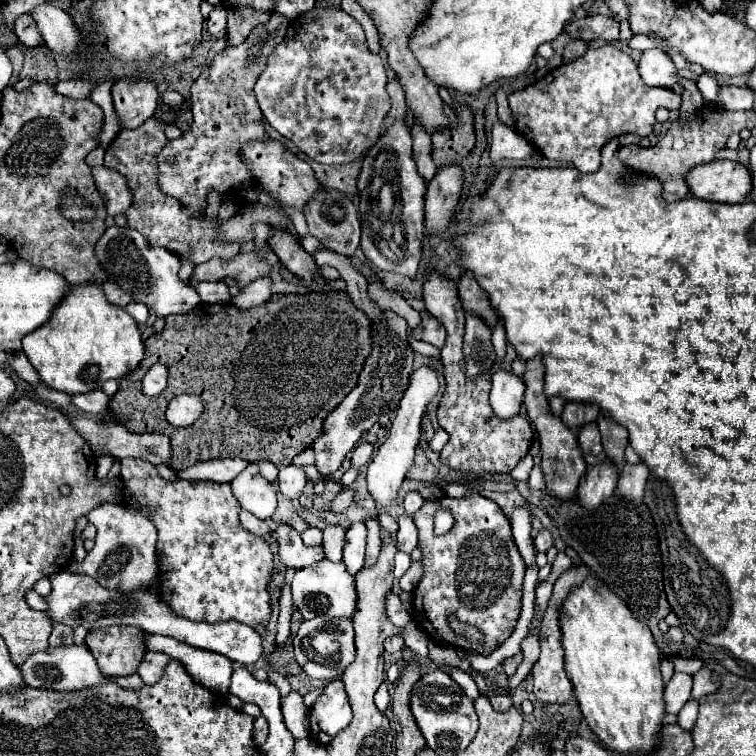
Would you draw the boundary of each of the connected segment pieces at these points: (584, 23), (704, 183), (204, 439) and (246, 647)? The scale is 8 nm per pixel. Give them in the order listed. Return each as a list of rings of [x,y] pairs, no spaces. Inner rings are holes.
[[[587,15],[585,19],[569,21],[569,25],[563,27],[563,33],[571,39],[615,43],[619,35],[619,23],[609,15]]]
[[[737,161],[701,163],[685,173],[689,191],[697,199],[719,201],[719,203],[741,203],[747,201],[751,191],[751,175]]]
[[[315,291],[305,295],[273,295],[253,309],[237,309],[227,303],[201,303],[189,313],[169,315],[165,329],[145,341],[143,361],[135,371],[119,379],[119,391],[111,397],[109,409],[133,433],[163,433],[171,437],[173,459],[169,467],[175,471],[225,457],[243,457],[249,463],[271,461],[277,467],[289,465],[295,455],[305,451],[321,435],[325,417],[345,399],[353,383],[357,383],[357,371],[361,371],[361,363],[369,355],[369,343],[371,321],[351,303],[345,291],[325,295]],[[155,363],[169,369],[169,383],[159,397],[147,397],[141,389],[141,379]],[[181,393],[197,393],[203,399],[205,411],[191,427],[175,429],[165,419],[165,409]]]
[[[59,571],[49,579],[51,579],[51,593],[45,597],[45,601],[47,601],[45,613],[53,623],[63,623],[69,627],[83,625],[85,629],[97,629],[97,627],[107,627],[107,625],[137,625],[137,627],[145,629],[147,633],[175,637],[177,641],[189,643],[193,647],[221,653],[241,665],[255,663],[263,653],[259,633],[245,623],[237,623],[237,621],[217,623],[217,625],[193,623],[189,619],[181,619],[181,617],[173,615],[169,611],[169,607],[165,607],[165,603],[161,603],[161,599],[157,599],[157,595],[153,595],[151,591],[123,593],[123,591],[115,591],[115,589],[105,589],[89,575]]]

